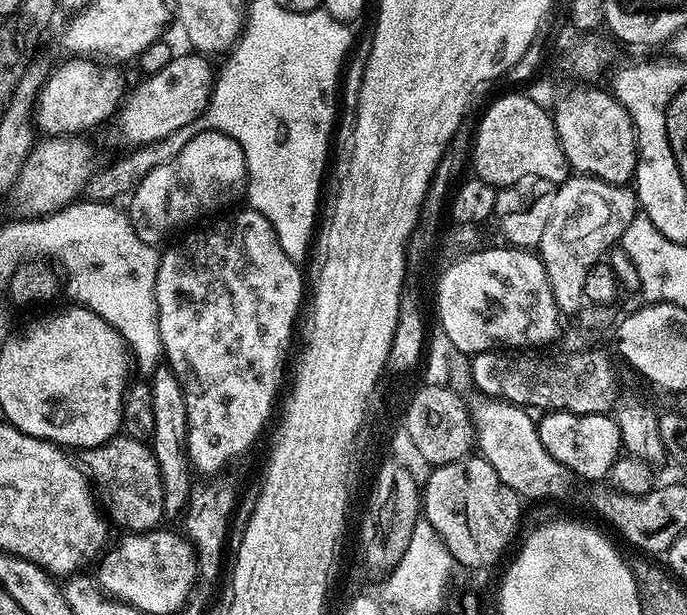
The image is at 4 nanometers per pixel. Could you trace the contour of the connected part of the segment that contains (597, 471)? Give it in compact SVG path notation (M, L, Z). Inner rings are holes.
M550 412L539 417L542 445L560 463L564 463L581 481L601 480L620 455L620 431L611 415L579 416L573 412Z

